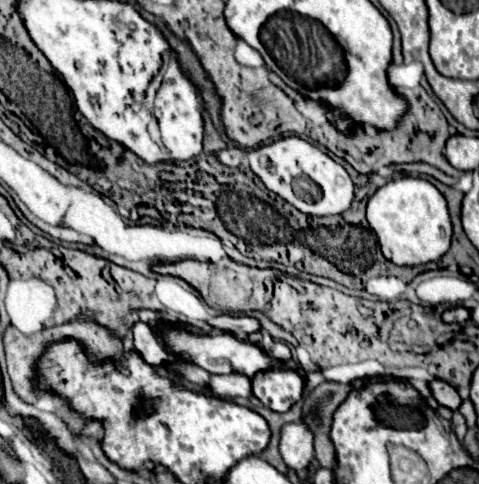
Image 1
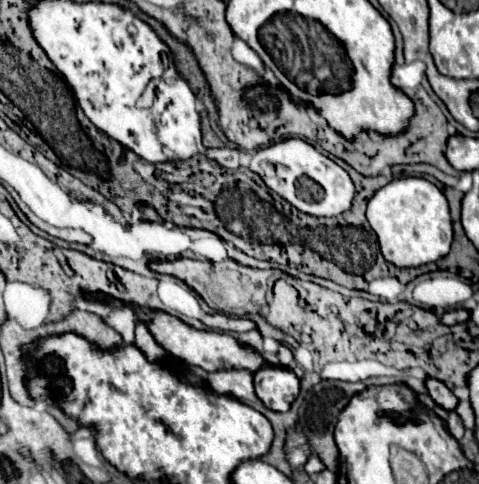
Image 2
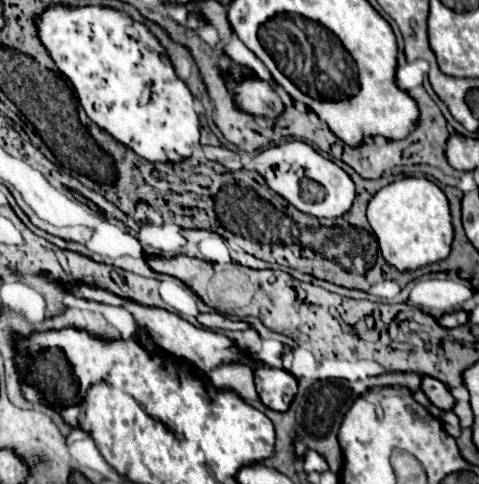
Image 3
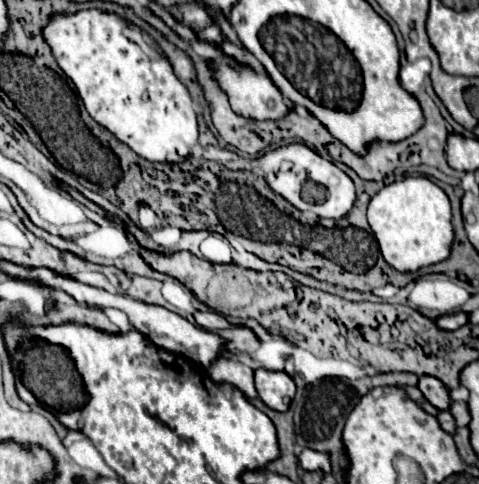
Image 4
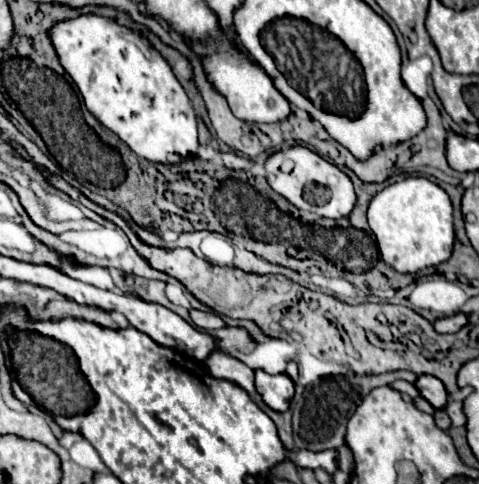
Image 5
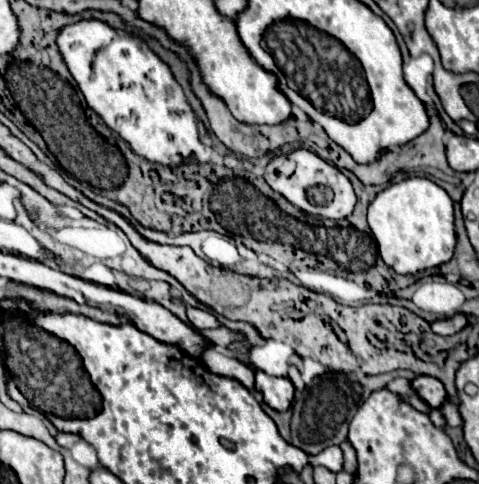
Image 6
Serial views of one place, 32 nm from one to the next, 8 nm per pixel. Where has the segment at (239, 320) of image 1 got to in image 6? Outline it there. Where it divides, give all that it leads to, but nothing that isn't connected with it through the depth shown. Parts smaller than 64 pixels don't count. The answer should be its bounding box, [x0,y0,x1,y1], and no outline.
[186,306,220,330]

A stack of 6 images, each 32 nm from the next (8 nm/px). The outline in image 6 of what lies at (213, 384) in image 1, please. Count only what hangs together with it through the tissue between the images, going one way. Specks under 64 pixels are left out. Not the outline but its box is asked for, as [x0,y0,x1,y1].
[200,346,254,392]

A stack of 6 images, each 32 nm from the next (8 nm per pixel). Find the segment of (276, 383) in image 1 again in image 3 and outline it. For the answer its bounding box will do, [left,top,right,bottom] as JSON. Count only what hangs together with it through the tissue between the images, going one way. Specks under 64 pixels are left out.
[254,366,298,412]

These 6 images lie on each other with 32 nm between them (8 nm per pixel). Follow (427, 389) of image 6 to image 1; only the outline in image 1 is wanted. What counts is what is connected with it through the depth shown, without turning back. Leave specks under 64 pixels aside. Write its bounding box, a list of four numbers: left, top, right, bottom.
[428,380,462,410]

